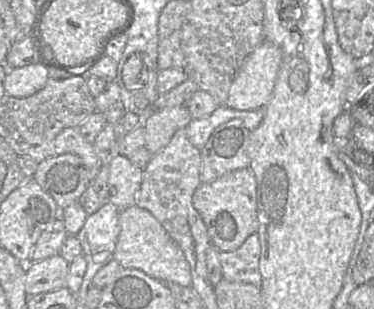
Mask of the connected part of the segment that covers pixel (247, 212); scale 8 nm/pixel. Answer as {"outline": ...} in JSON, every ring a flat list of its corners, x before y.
{"outline":[[250,168,229,172,213,182,202,183,192,203,201,215,212,245,219,251,235,251,253,233,257,233,257,181]]}

